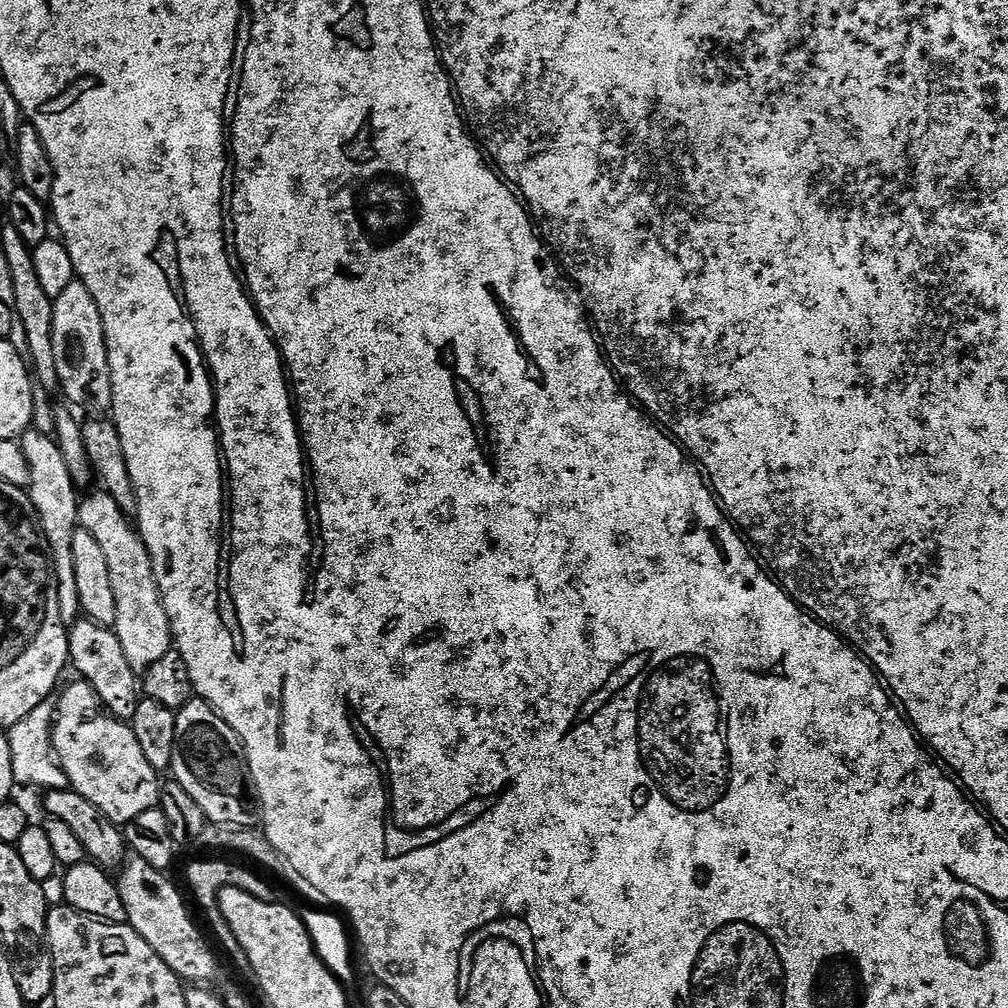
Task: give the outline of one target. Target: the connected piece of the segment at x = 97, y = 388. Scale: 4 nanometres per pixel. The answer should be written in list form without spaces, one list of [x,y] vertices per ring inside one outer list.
[[[73,282],[62,290],[52,301],[54,310],[54,366],[58,366],[58,378],[62,392],[68,395],[69,403],[76,402],[84,408],[111,409],[112,371],[108,365],[108,339],[104,333],[104,323],[100,308],[94,302],[90,290],[79,282]]]

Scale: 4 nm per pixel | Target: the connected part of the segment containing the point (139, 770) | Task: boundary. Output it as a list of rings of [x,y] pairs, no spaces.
[[[77,679],[64,693],[59,693],[56,718],[52,726],[52,751],[56,754],[68,783],[86,802],[94,802],[106,818],[121,826],[138,814],[160,803],[162,780],[146,762],[131,723],[105,714],[98,694],[85,680]]]

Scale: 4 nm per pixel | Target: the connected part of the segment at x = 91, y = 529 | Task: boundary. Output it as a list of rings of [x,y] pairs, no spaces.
[[[105,490],[89,491],[88,497],[80,500],[79,527],[83,531],[94,534],[98,546],[102,546],[102,554],[106,554],[106,566],[110,566],[110,586],[114,586],[114,602],[118,602],[118,618],[114,625],[114,631],[118,642],[122,642],[122,650],[132,669],[137,674],[148,671],[162,654],[173,651],[174,637],[172,635],[172,623],[168,621],[168,615],[164,609],[164,599],[160,597],[160,581],[158,568],[152,565],[153,553],[149,552],[144,541],[141,540],[139,531],[134,527],[130,516],[119,508],[118,502]]]

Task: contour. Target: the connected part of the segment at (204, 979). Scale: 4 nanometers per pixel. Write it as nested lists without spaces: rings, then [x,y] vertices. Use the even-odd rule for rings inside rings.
[[[135,854],[127,857],[120,874],[118,887],[122,894],[122,906],[126,906],[128,923],[132,929],[183,981],[192,984],[209,983],[208,980],[216,974],[216,960],[212,957],[199,926],[192,921],[192,916],[184,905],[184,896],[176,889],[171,875],[154,870],[150,862]]]

